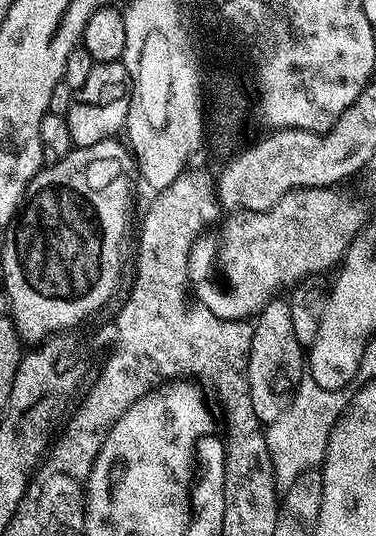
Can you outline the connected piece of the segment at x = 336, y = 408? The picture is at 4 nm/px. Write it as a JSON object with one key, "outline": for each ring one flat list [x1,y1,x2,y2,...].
{"outline":[[305,375,296,389,294,399,278,415,278,419,267,422,264,429,266,447,270,453,271,465,274,467,275,479,282,487,296,481,300,474,317,468,324,460,330,431,348,406,349,394,336,387,325,387,314,383,314,379]]}

